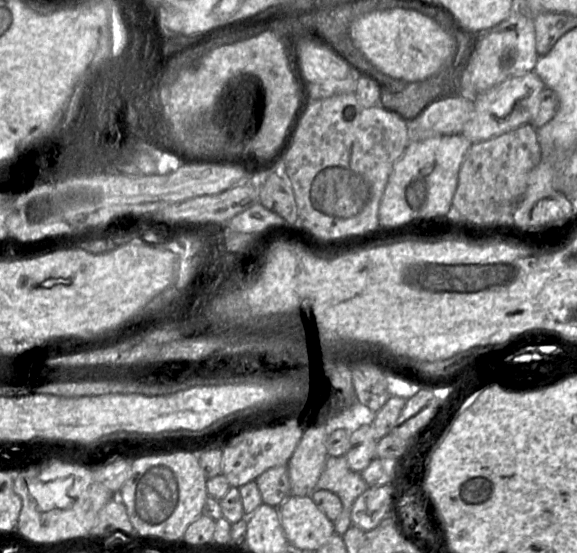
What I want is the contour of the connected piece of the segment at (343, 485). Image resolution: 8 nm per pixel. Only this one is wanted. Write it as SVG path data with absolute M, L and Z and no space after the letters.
M328 456L315 490L328 490L336 494L342 502L342 512L333 522L335 534L343 536L351 527L352 506L368 489L361 472L354 472L349 468L346 456Z

